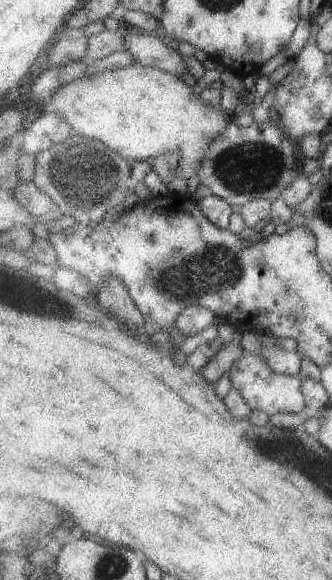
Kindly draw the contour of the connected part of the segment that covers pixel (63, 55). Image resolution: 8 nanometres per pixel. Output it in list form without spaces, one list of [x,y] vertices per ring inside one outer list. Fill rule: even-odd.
[[[65,28],[66,32],[62,33],[61,40],[53,45],[53,52],[49,54],[49,60],[53,67],[59,66],[62,70],[67,64],[75,61],[89,61],[87,55],[87,44],[89,36],[84,29]]]

